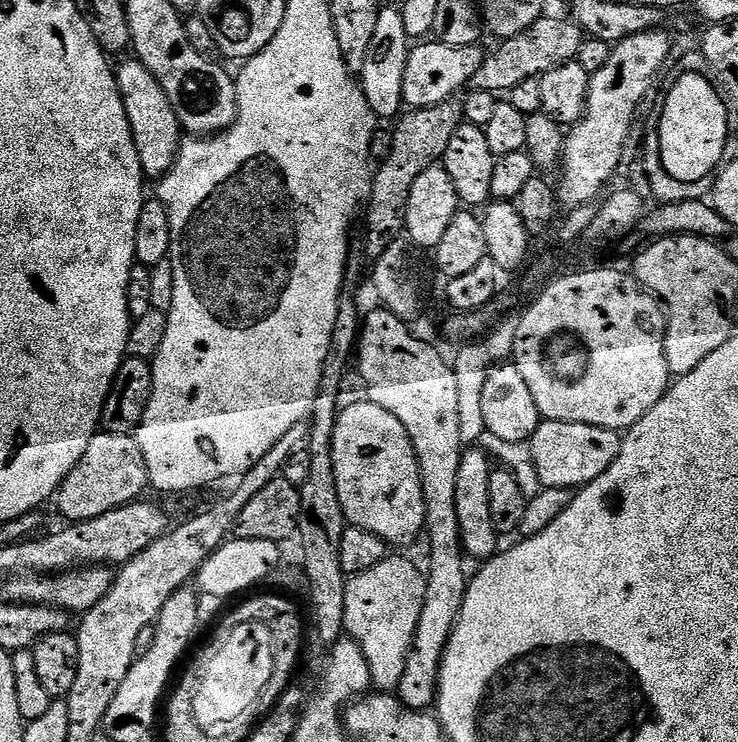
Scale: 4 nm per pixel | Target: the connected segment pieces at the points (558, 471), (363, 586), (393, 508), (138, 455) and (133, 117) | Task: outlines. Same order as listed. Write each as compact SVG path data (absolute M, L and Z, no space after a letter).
M544 420L530 441L532 464L537 468L537 478L545 489L579 490L603 476L608 467L620 457L621 443L619 432L598 426L571 424L568 421Z
M396 554L347 581L342 624L348 627L347 635L363 650L372 671L372 683L377 689L399 689L416 643L427 589L428 577L421 565L419 568Z
M363 403L344 408L333 431L333 468L344 518L351 527L378 534L389 545L408 544L425 531L428 519L420 459L408 431L394 414L377 404Z
M107 430L92 437L92 444L80 465L61 484L58 493L60 508L72 522L93 520L127 504L139 501L149 487L146 458L135 435L119 436Z
M129 58L124 65L116 68L116 81L126 106L126 118L132 127L134 142L138 150L138 158L144 167L145 177L159 182L171 172L176 165L176 156L180 153L182 129L178 114L174 114L174 106L170 106L170 98L166 98L166 90L150 74L145 64L135 58Z

